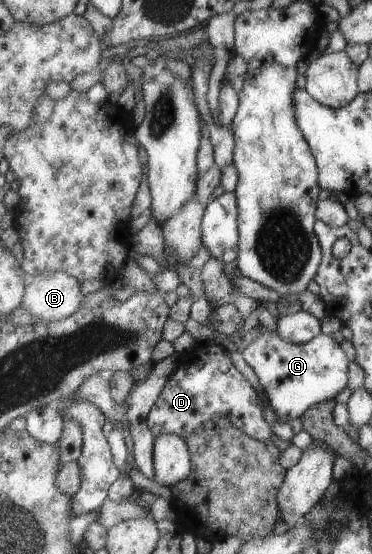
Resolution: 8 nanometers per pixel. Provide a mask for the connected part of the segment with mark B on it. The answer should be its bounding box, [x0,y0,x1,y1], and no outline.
[25,272,85,322]

